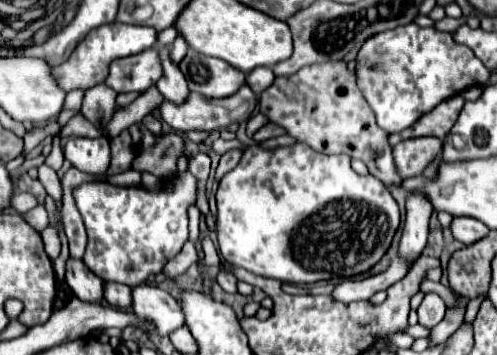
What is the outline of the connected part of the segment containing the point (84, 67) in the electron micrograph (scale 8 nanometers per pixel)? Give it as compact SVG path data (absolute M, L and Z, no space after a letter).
M121 22L105 24L99 28L93 28L85 36L85 40L77 46L77 50L73 50L69 60L63 62L61 66L53 68L53 74L59 82L59 86L67 92L73 88L89 90L107 78L111 60L133 56L133 54L139 54L143 50L149 50L155 42L157 42L157 30L151 26L133 26L133 24L121 24Z

